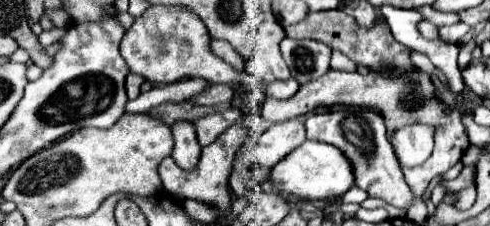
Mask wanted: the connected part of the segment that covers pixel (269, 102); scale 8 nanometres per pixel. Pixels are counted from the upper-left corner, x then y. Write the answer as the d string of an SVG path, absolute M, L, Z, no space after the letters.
M327 72L325 76L307 82L299 88L299 92L293 98L287 100L279 100L279 98L267 98L263 102L263 110L261 116L267 122L285 122L285 120L293 120L305 114L311 114L317 106L327 106L327 104L355 104L355 106L369 106L369 108L377 108L383 118L385 118L385 126L387 126L387 134L391 134L393 130L407 126L407 124L433 124L437 128L435 132L435 148L429 160L425 160L421 166L415 168L403 168L405 174L405 182L409 184L409 188L413 190L415 198L421 198L421 194L427 190L429 182L449 170L451 166L455 166L465 148L469 146L469 138L465 132L465 126L461 122L461 110L451 110L449 106L445 106L441 100L437 100L433 96L433 84L427 72L411 72L411 74L403 74L403 76L381 76L381 74L365 74L361 76L359 72L355 74L347 74L347 72Z

